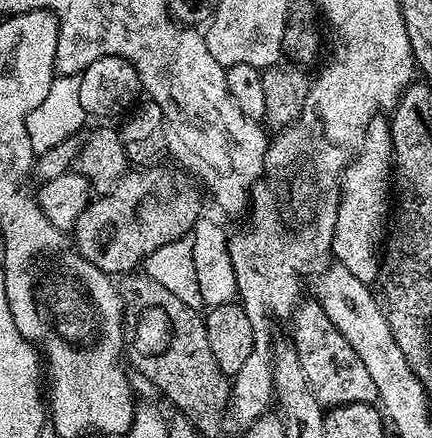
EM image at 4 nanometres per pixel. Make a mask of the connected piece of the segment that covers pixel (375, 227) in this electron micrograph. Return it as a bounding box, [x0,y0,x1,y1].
[331,116,392,286]

